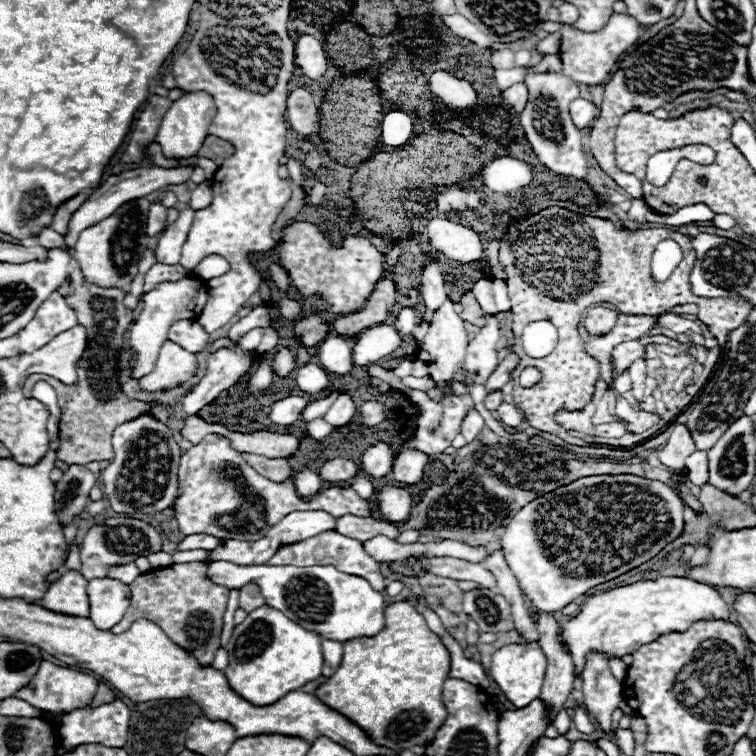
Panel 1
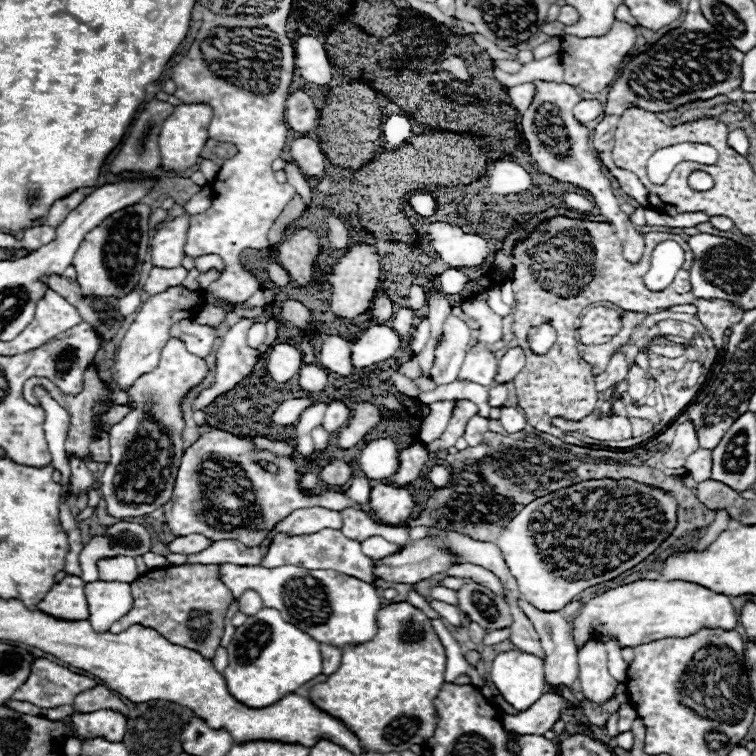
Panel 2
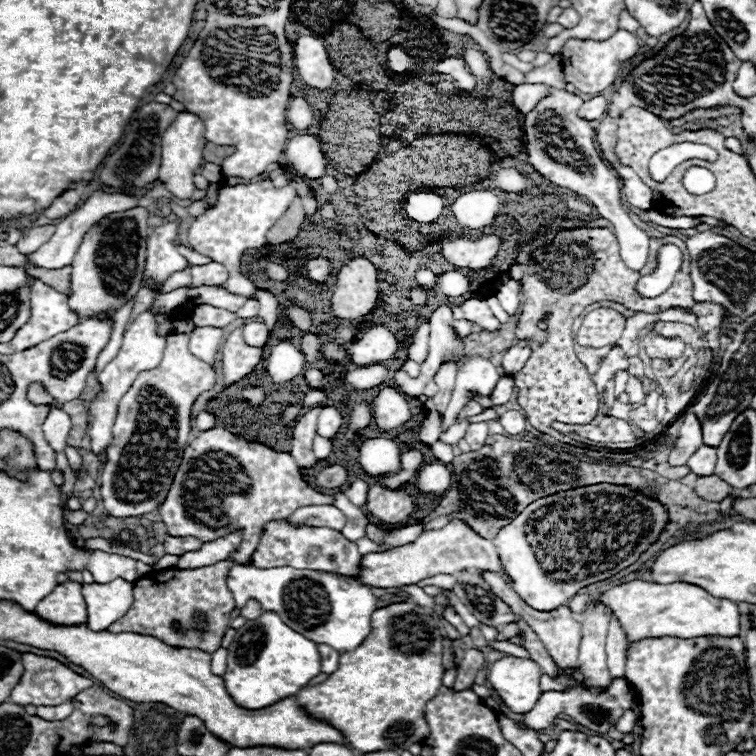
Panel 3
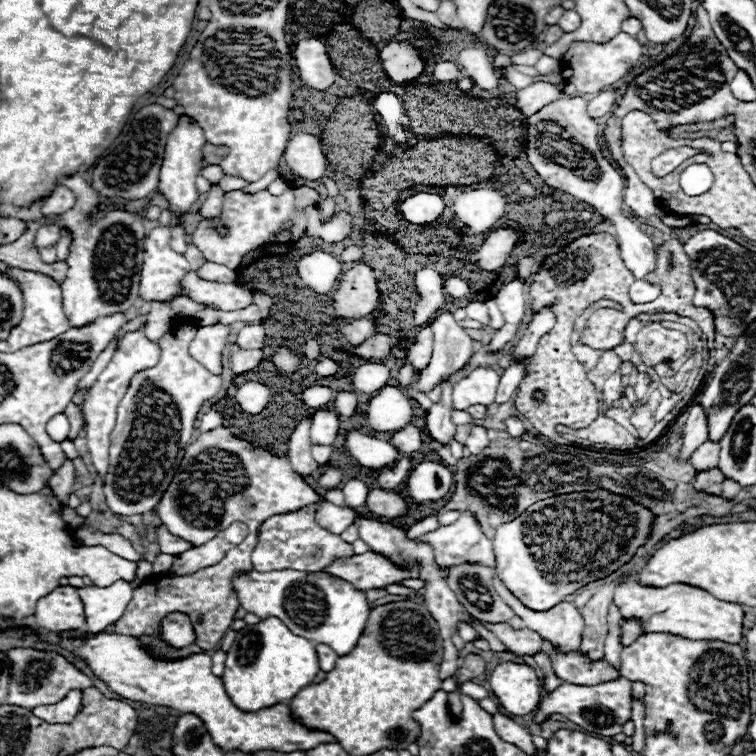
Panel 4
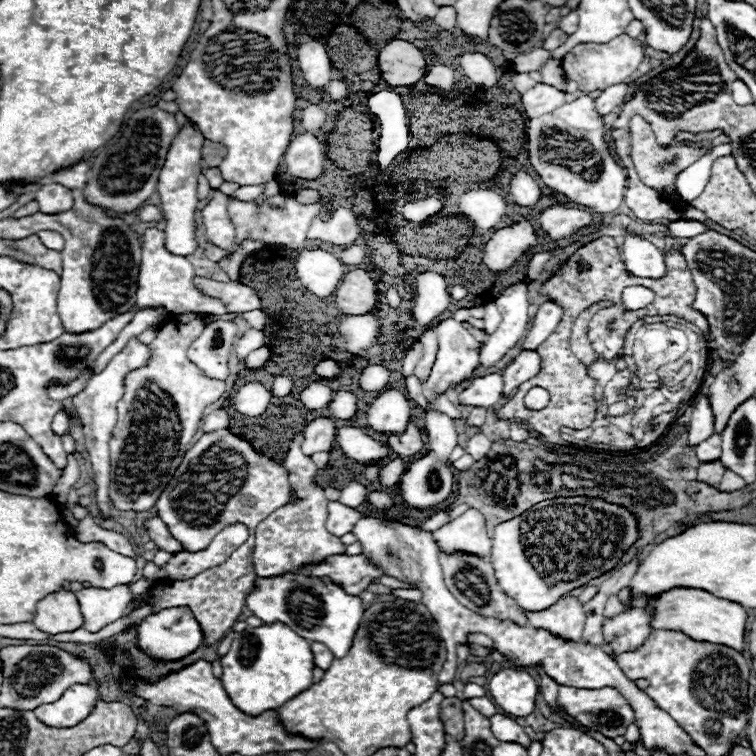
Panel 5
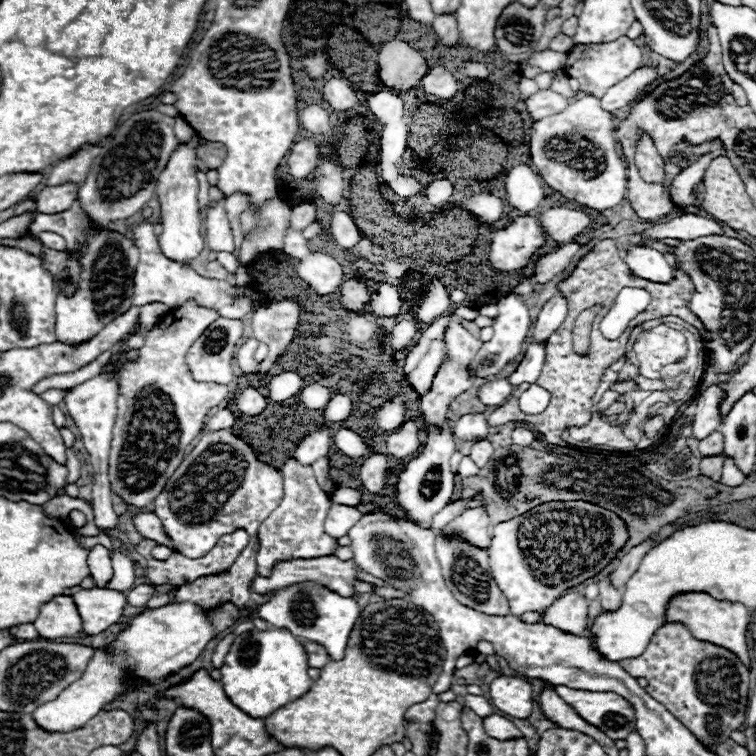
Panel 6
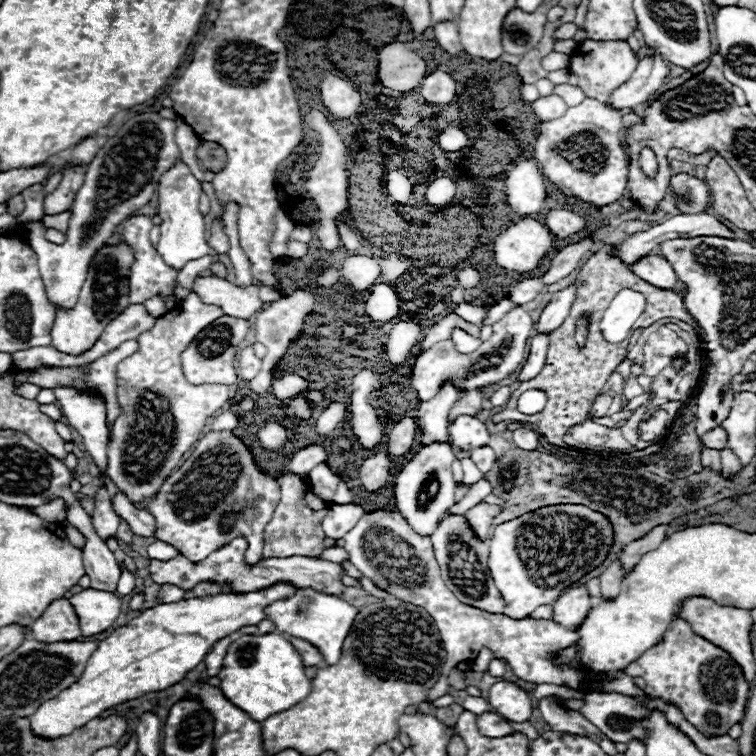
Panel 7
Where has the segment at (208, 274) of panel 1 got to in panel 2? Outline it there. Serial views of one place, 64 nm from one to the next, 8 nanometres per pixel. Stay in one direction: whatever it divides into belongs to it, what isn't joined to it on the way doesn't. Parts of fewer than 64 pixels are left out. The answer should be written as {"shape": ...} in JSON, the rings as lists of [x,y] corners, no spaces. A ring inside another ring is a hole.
{"shape":[[[207,254],[195,259],[195,267],[201,272],[206,272],[210,269],[216,269],[219,272],[225,270],[225,265],[222,259],[215,254]]]}

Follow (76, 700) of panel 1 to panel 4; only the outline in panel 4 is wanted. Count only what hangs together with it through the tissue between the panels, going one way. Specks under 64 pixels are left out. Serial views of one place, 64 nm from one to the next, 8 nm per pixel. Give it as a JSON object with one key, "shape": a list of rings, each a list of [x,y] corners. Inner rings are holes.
{"shape":[[[14,648],[14,650],[8,650],[8,658],[14,664],[14,676],[12,676],[10,686],[8,686],[6,704],[32,710],[32,708],[42,706],[42,704],[46,706],[46,704],[60,702],[62,698],[66,698],[66,694],[70,690],[84,690],[84,688],[92,686],[92,680],[88,676],[84,676],[64,656],[60,656],[56,652],[40,652],[40,650],[32,650],[32,648]]]}

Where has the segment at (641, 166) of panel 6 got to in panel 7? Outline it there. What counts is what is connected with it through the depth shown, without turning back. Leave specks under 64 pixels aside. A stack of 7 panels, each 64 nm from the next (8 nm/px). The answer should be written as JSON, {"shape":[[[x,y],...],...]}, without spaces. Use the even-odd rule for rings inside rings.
{"shape":[[[648,146],[642,148],[642,152],[640,152],[640,166],[642,166],[642,172],[648,178],[656,176],[656,172],[658,172],[658,160],[656,160],[656,154],[652,152],[652,148],[648,148]]]}

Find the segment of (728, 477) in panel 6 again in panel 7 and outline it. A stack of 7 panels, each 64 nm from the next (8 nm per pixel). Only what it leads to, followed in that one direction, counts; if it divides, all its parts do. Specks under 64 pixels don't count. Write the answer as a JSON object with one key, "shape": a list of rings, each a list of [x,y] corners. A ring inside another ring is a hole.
{"shape":[[[724,448],[724,450],[720,450],[720,456],[722,456],[722,476],[724,478],[734,476],[734,474],[740,474],[742,466],[740,466],[740,460],[732,454],[732,450]]]}

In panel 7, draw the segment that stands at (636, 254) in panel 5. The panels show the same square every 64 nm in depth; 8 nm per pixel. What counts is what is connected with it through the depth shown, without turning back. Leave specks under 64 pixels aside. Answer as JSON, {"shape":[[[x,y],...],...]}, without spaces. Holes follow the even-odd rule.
{"shape":[[[658,254],[642,256],[638,262],[630,264],[630,270],[636,276],[640,276],[642,280],[646,280],[658,288],[674,288],[676,290],[680,284],[680,280],[678,280],[676,272],[672,270],[672,266],[668,264],[668,260]]]}

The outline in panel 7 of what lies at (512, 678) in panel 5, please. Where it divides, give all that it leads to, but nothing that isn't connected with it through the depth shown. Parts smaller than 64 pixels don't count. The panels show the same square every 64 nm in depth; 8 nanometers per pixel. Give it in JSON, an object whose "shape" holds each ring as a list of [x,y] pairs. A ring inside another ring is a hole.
{"shape":[[[496,682],[488,690],[488,702],[508,722],[526,722],[532,714],[530,694],[516,682]]]}

